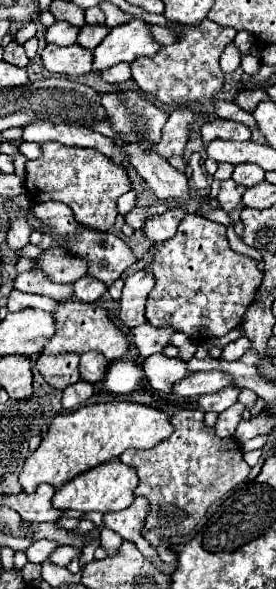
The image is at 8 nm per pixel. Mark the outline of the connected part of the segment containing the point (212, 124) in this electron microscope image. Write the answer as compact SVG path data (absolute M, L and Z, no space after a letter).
M216 117L214 121L206 121L200 127L204 147L212 139L230 139L230 141L250 141L250 129L244 123L230 121L230 119L220 119Z

